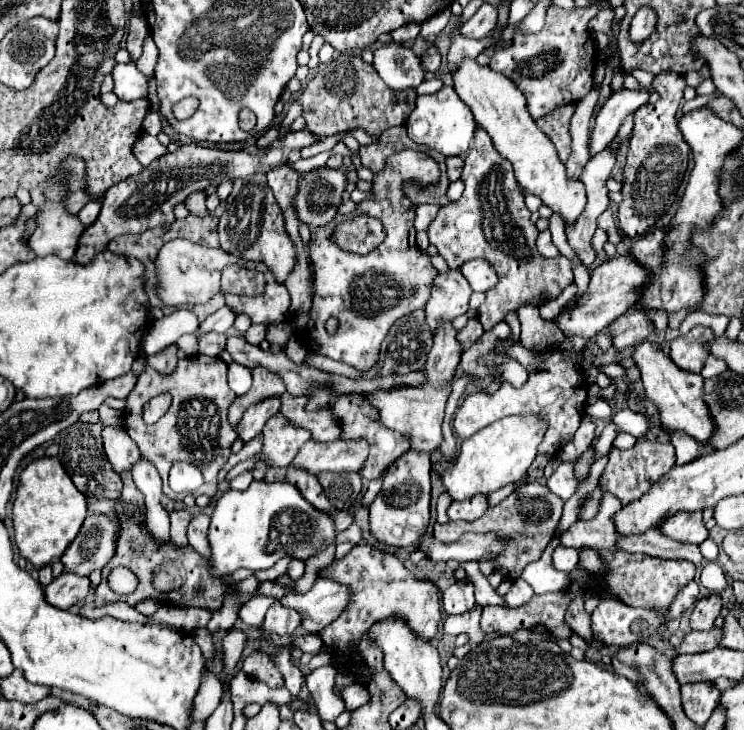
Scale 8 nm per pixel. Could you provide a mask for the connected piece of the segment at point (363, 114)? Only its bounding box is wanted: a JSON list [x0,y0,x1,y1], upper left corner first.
[296,54,416,138]

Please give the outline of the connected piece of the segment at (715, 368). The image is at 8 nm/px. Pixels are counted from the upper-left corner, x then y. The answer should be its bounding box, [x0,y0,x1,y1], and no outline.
[700,354,726,378]

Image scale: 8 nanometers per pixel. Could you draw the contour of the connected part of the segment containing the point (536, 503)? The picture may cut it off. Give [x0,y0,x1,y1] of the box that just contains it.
[434,480,562,578]

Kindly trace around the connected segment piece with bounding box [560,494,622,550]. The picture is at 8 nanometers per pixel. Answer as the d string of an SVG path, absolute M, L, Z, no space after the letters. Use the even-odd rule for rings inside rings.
M604 494L600 502L600 512L590 522L576 522L570 526L566 534L562 534L560 544L572 548L606 548L616 550L614 546L614 520L612 516L622 508L620 500L612 498L612 494Z

